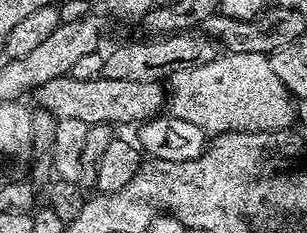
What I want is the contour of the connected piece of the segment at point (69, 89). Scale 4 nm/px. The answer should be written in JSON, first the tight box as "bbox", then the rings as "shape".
{"bbox":[32,75,168,125],"shape":[[[61,75],[52,81],[44,81],[32,92],[33,102],[58,119],[73,117],[85,123],[134,123],[141,125],[147,119],[163,114],[168,103],[168,91],[162,83],[152,81],[112,81],[111,79],[77,79]]]}

